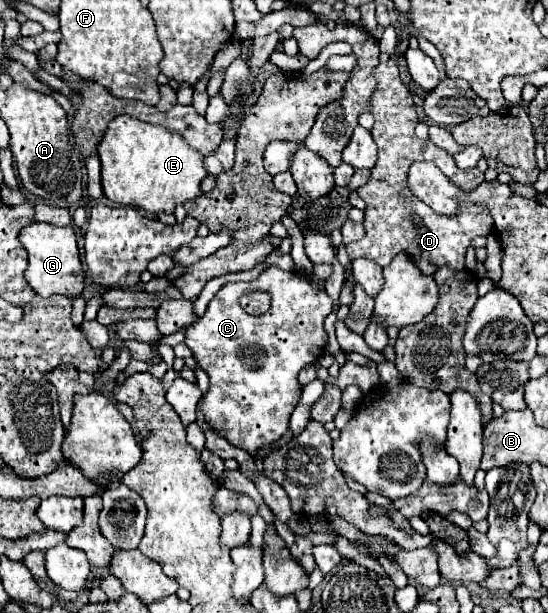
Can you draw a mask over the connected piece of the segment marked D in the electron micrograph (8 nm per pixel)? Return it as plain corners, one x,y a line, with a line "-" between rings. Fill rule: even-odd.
394,59
380,63
374,69
374,75
378,77
378,89
374,91
370,103
376,123
370,133
378,145
378,163
370,171
370,179
362,187
358,187
358,195
366,201
366,219
364,219
366,237
346,245
348,257
352,261
358,257
366,257
386,267
390,265
394,255
406,251
426,275
432,275
442,265
462,269
470,241
480,235
490,235
492,229
490,211
486,209
486,205
460,201
460,211
456,213
456,217
438,215
436,211
428,209
428,205
422,203
408,189
408,167
414,161
432,161
464,193
474,191
484,181
484,173
476,167
468,171
458,169
452,155
436,147
432,141
422,141
416,137
414,127
418,123
418,117
414,101
406,85
400,81
398,65

